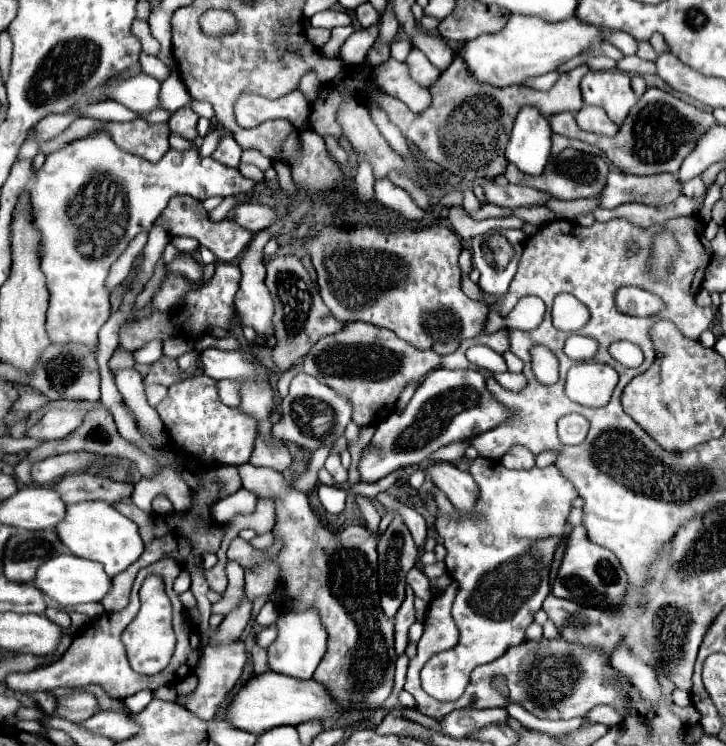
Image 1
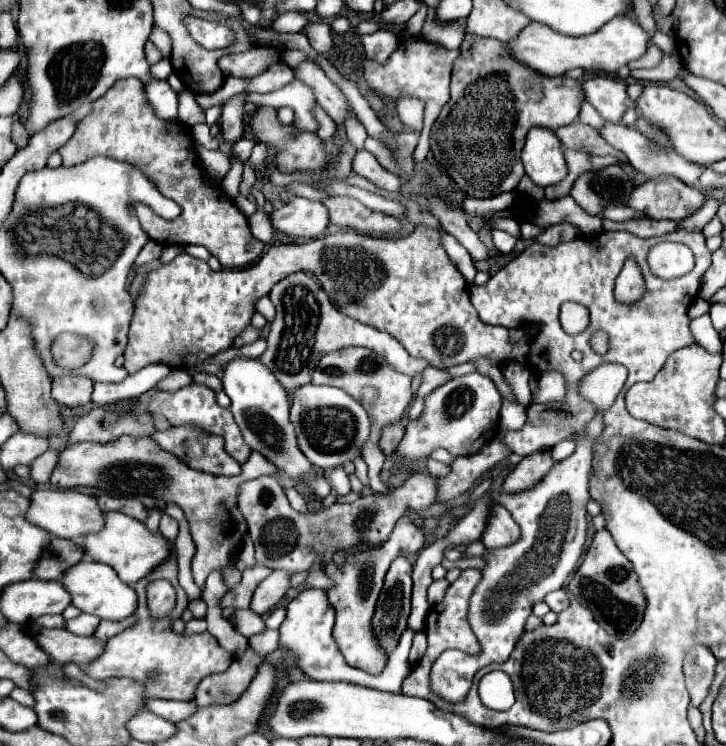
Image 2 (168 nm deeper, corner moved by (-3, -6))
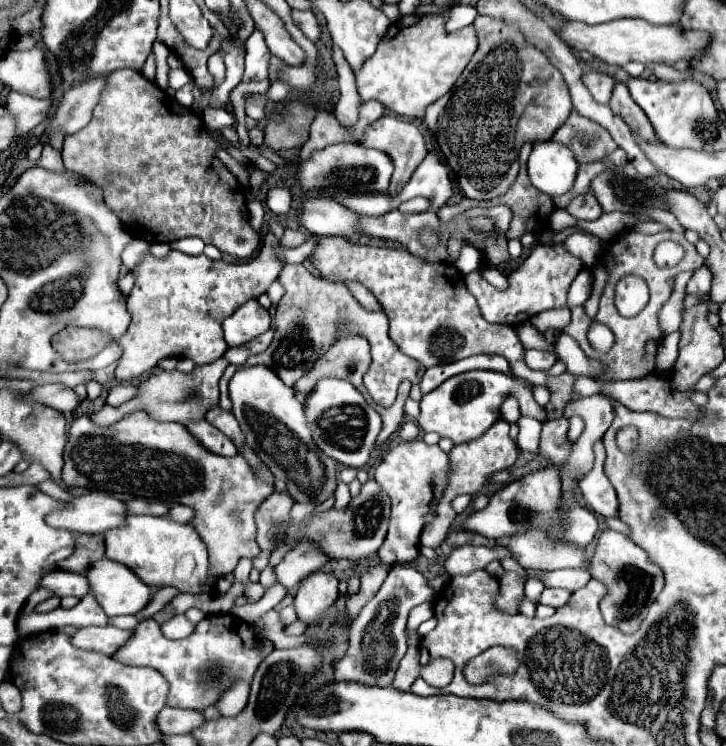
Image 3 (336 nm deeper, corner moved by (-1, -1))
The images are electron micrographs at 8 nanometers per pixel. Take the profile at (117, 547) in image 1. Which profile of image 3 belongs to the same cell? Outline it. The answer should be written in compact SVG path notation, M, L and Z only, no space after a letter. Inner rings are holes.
M129 515L125 525L109 529L105 535L105 557L129 565L153 587L173 585L183 593L207 593L215 589L217 579L207 577L207 547L193 527L179 525L167 517Z

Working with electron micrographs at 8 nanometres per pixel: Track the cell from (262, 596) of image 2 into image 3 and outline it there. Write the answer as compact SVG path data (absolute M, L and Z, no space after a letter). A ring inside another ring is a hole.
M301 541L301 545L291 549L281 559L281 563L275 567L277 583L283 585L285 589L291 589L297 583L301 583L303 577L317 571L327 561L329 561L329 557L325 553L321 553L317 549L317 545L311 545L309 541Z

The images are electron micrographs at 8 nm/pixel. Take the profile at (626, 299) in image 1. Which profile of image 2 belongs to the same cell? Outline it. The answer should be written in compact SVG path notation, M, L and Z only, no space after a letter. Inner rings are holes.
M696 298L687 309L687 315L690 319L694 319L707 313L710 308L710 303L702 298Z

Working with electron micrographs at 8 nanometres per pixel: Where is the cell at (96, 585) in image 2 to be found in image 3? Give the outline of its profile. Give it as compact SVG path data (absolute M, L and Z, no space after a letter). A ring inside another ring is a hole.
M101 559L95 565L91 565L85 571L85 577L89 581L89 595L93 595L97 599L97 603L103 607L103 611L109 617L117 617L117 615L135 615L139 613L151 599L153 589L149 585L145 585L131 569L127 569L125 565L111 561L111 559Z

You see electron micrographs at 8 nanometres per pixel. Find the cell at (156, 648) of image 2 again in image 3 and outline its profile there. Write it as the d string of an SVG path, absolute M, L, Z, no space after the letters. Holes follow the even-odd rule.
M213 615L211 619L207 617L189 637L179 641L167 639L155 619L145 619L133 629L133 637L125 641L117 653L113 653L113 659L125 665L147 665L157 669L169 683L167 705L203 709L213 705L219 695L235 683L235 679L245 679L251 683L253 673L261 663L261 657L255 651L255 641L257 637L253 635L251 627L233 615Z

